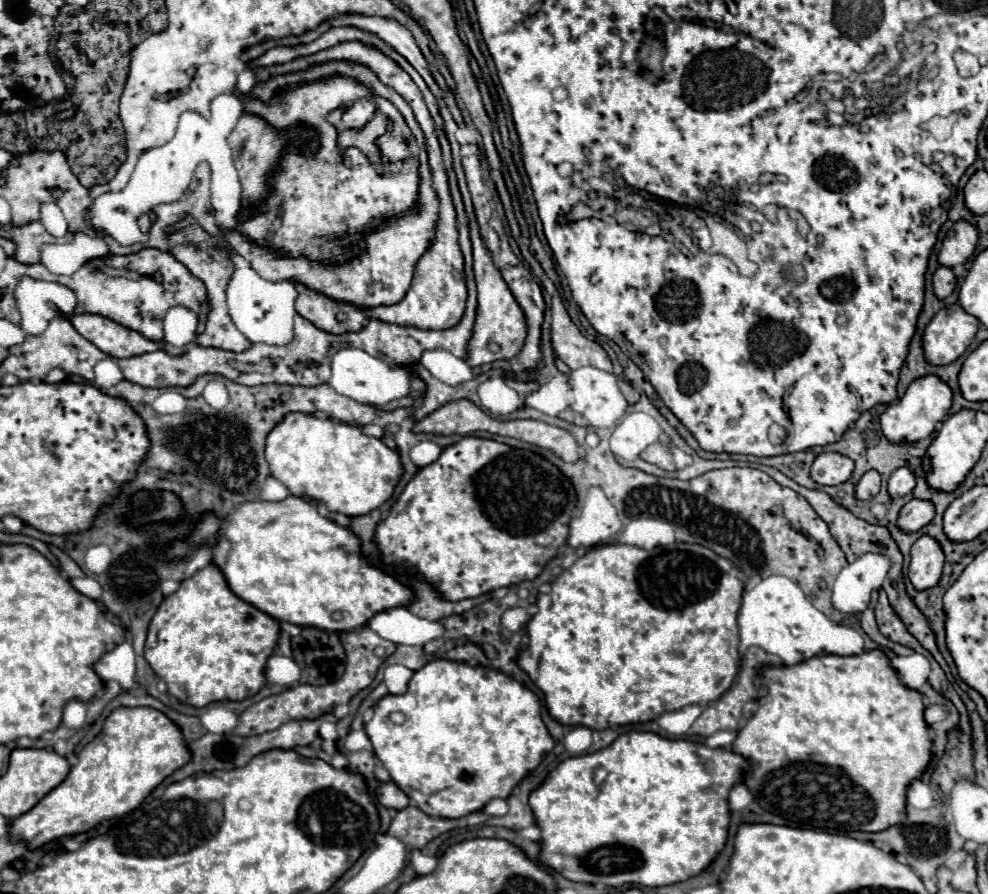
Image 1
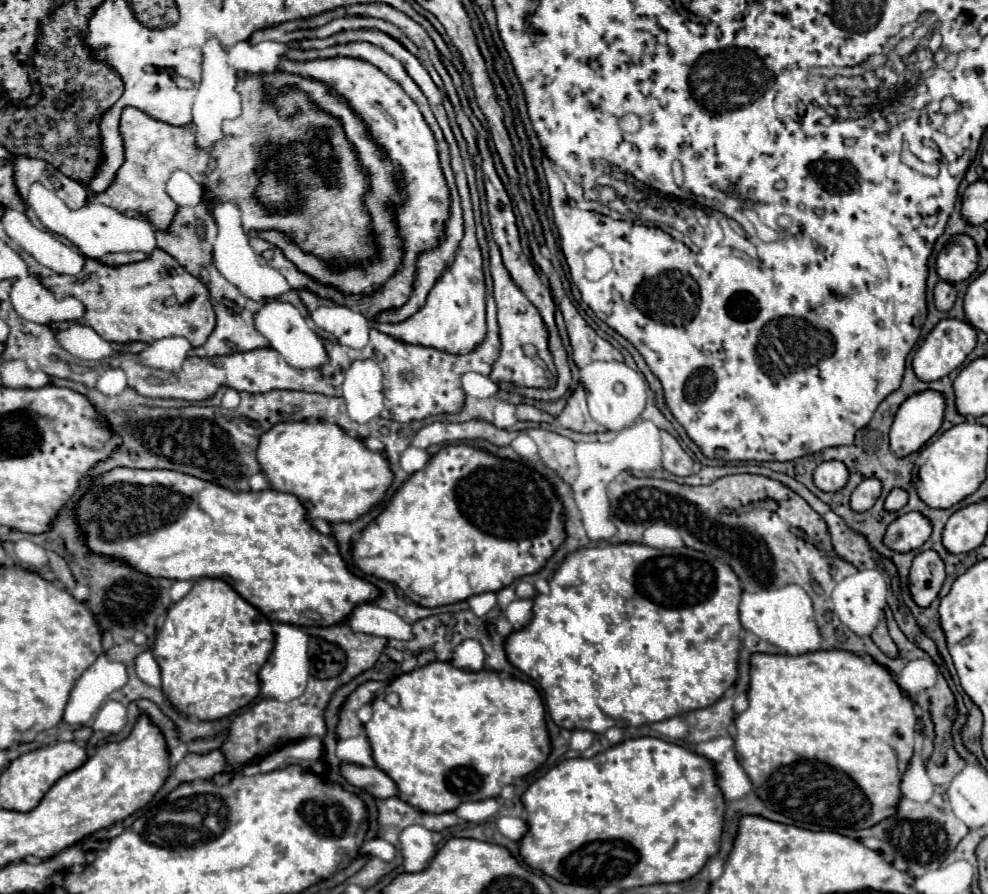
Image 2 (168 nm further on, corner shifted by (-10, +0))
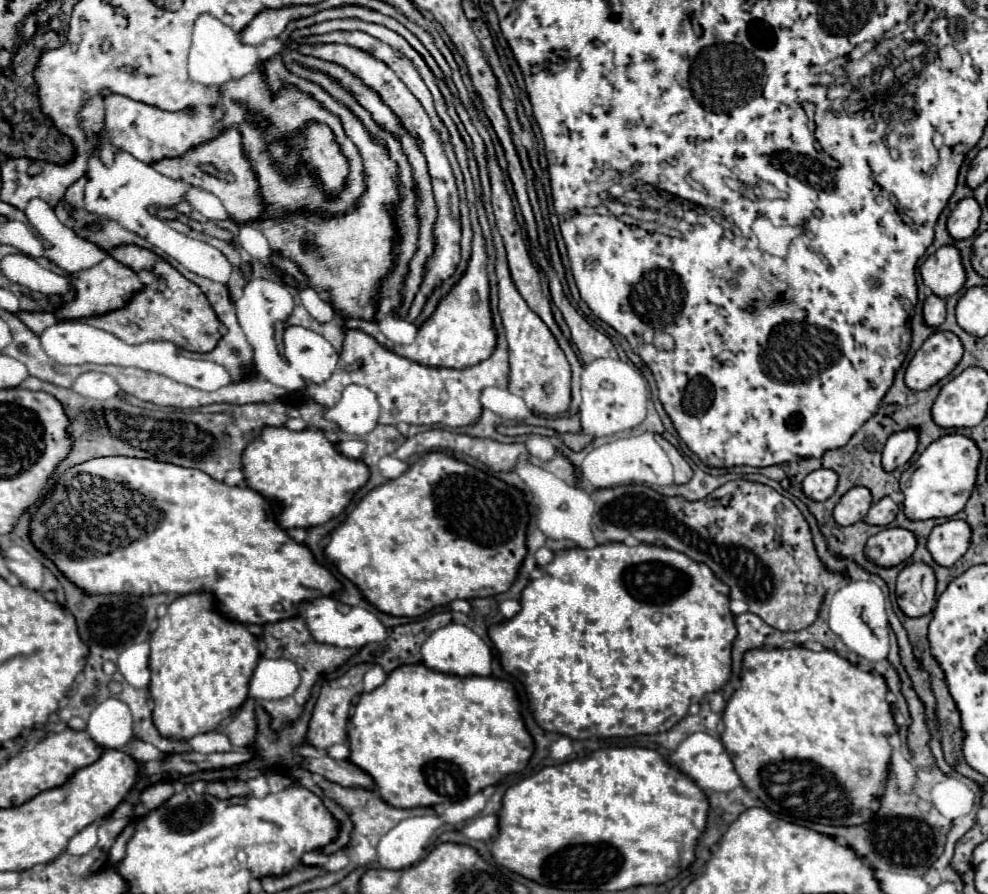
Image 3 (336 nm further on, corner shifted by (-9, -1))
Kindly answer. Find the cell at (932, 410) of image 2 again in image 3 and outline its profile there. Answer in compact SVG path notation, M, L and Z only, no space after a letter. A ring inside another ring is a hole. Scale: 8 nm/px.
M907 429L907 431L899 431L893 433L883 449L883 469L887 471L895 471L899 467L903 467L911 455L917 449L917 431L915 429Z

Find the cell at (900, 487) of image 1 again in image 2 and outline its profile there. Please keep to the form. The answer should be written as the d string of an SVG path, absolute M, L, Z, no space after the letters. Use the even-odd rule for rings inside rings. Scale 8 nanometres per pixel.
M894 488L888 496L886 496L886 510L900 510L904 504L908 502L908 492L904 492L904 488Z

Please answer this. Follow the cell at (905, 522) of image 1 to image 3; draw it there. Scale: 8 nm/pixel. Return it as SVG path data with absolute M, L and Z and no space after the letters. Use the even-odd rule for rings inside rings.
M893 527L893 529L883 529L877 535L869 537L865 545L865 557L879 567L895 567L907 561L917 547L917 539L911 531Z

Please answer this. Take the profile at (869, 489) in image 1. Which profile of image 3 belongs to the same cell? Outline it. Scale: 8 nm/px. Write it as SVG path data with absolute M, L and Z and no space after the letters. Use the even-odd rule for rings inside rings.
M853 487L849 489L841 501L833 509L833 519L837 525L853 525L857 521L863 521L867 511L871 507L871 493L867 487Z

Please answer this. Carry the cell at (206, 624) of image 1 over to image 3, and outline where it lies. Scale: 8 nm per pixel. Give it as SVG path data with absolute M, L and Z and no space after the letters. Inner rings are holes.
M191 593L177 597L167 613L157 621L157 629L149 639L149 695L155 703L153 725L163 737L177 737L189 741L199 733L207 733L219 727L223 719L233 715L247 699L249 679L259 661L259 639L251 635L241 623L231 623L215 611L213 597L209 593Z

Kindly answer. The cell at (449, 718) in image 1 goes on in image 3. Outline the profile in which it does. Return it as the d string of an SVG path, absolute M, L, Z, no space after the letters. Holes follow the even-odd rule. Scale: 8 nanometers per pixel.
M417 663L417 665L401 665L399 669L393 669L387 675L387 681L377 687L371 693L361 693L359 703L355 705L355 711L351 715L351 729L349 729L349 761L353 765L357 765L359 769L363 769L367 775L371 775L379 795L383 797L385 803L389 803L391 807L401 807L401 809L409 809L409 807L431 807L435 803L447 803L447 801L459 801L459 799L467 799L475 793L479 793L481 789L485 789L487 785L495 785L499 779L503 779L509 773L517 773L521 769L525 769L531 753L533 753L533 741L531 735L527 733L523 719L519 715L519 701L517 701L517 693L513 689L513 685L505 679L493 679L492 676L479 677L459 677L456 675L447 675L447 673L439 673L439 671L431 671L425 665Z

